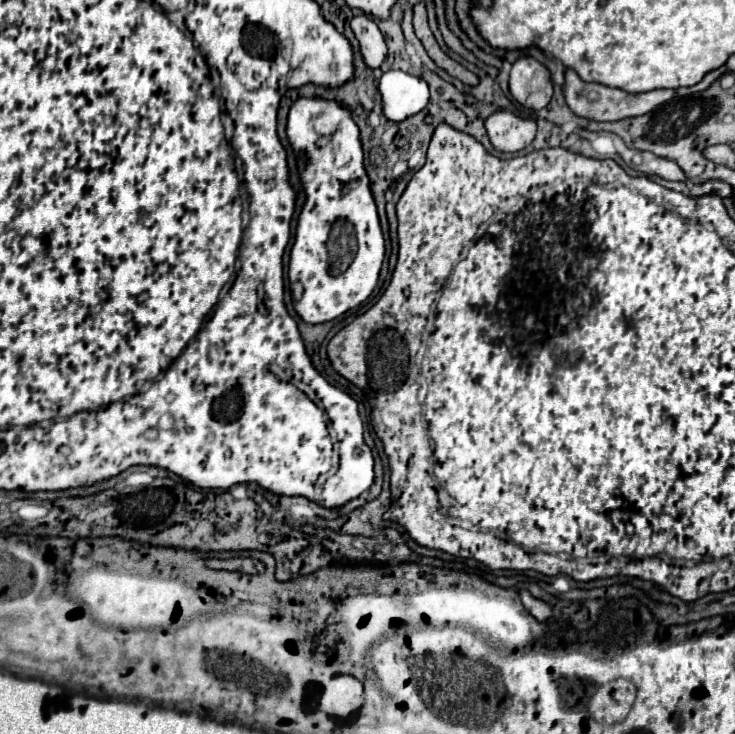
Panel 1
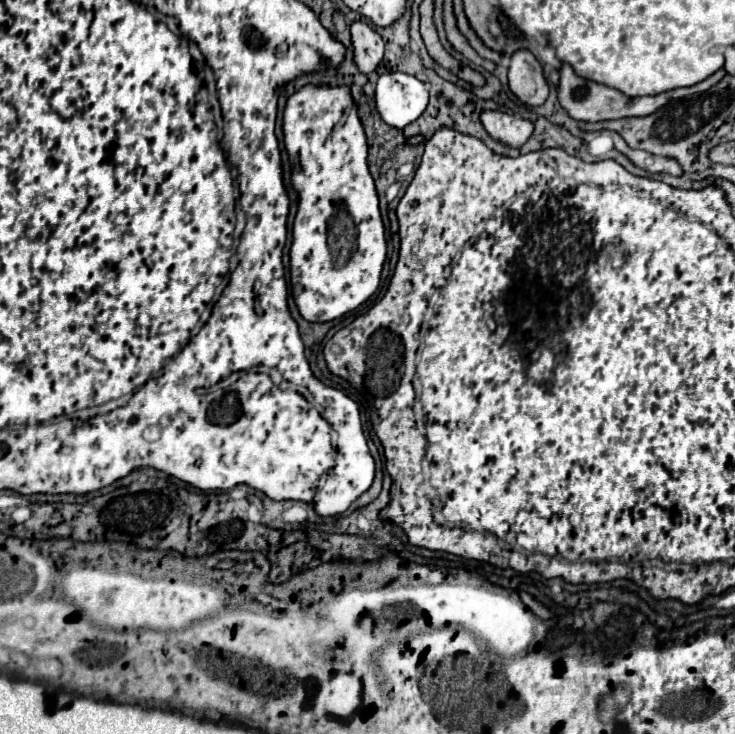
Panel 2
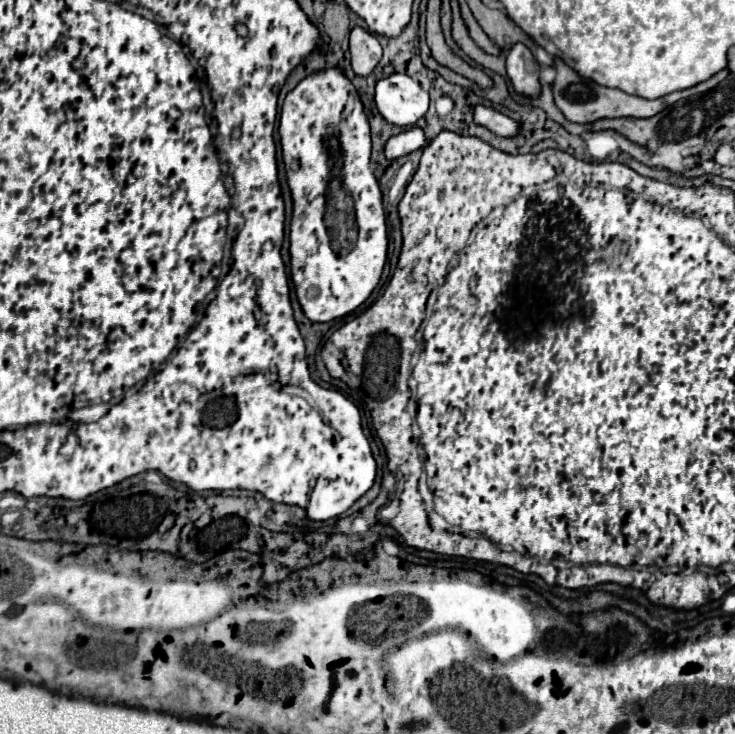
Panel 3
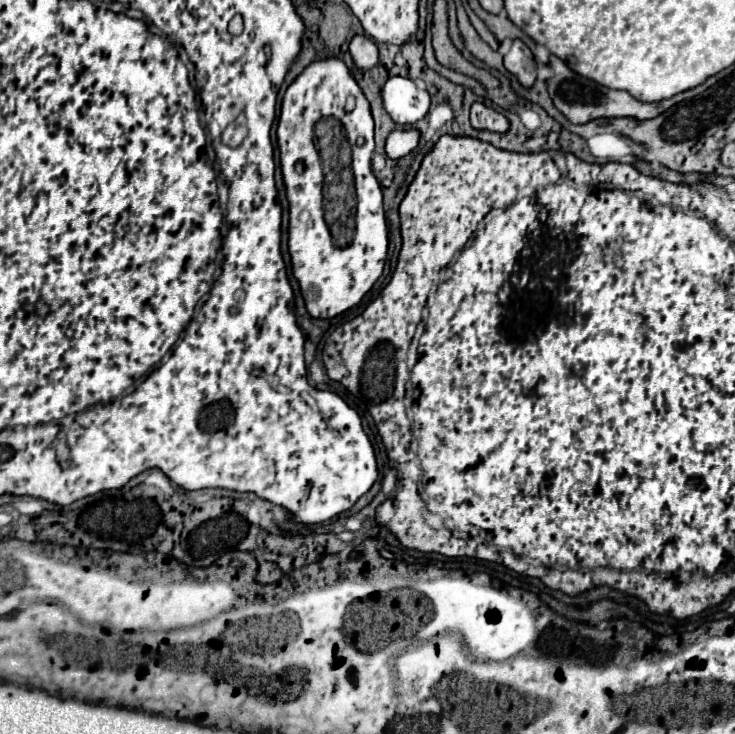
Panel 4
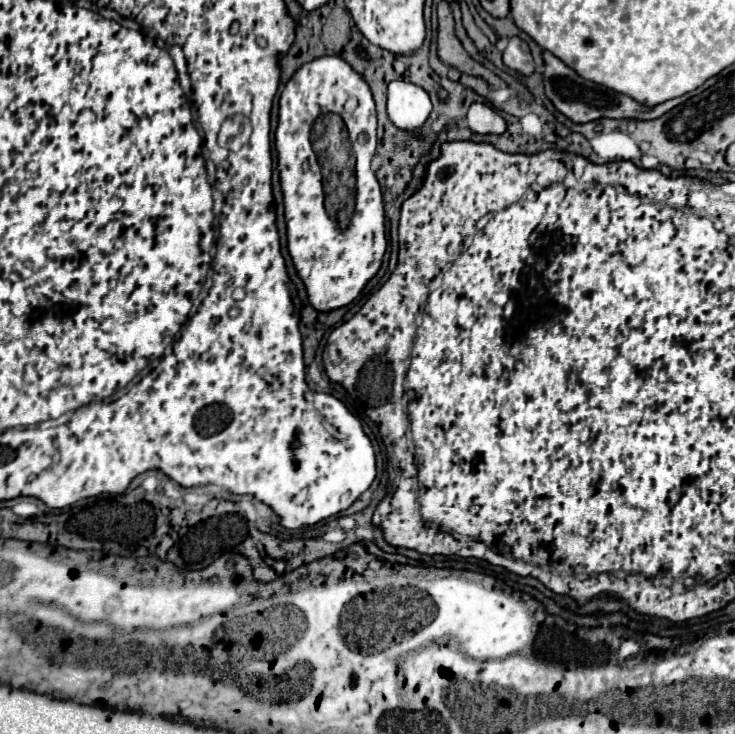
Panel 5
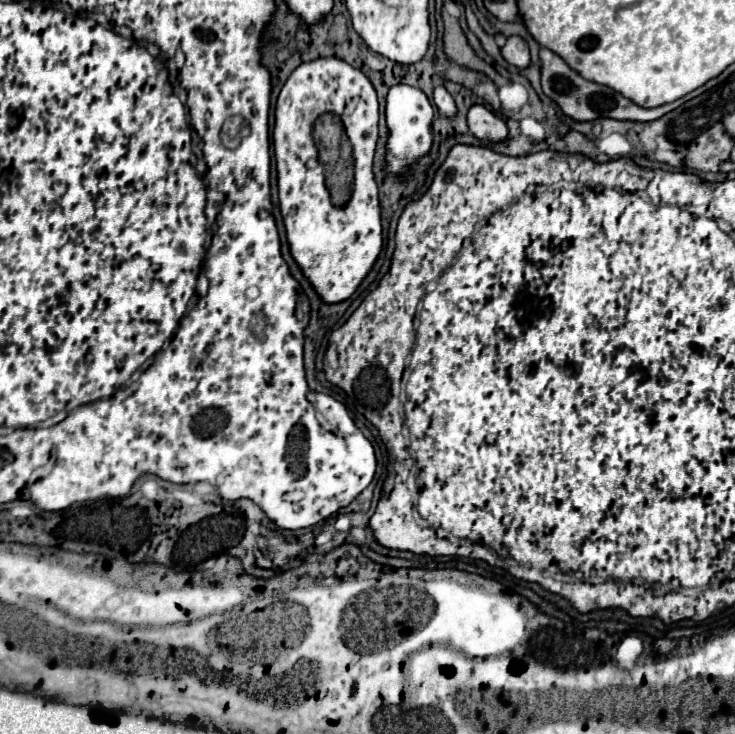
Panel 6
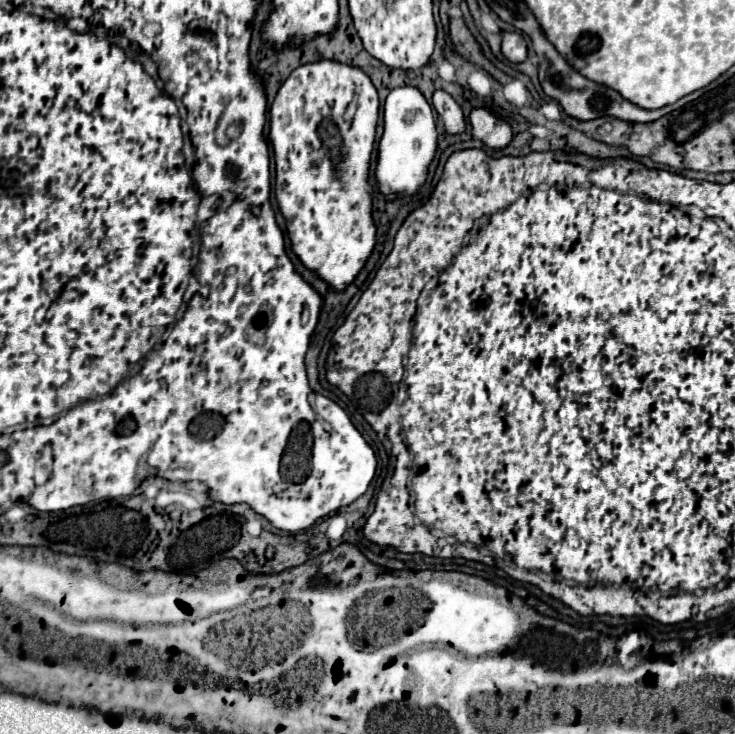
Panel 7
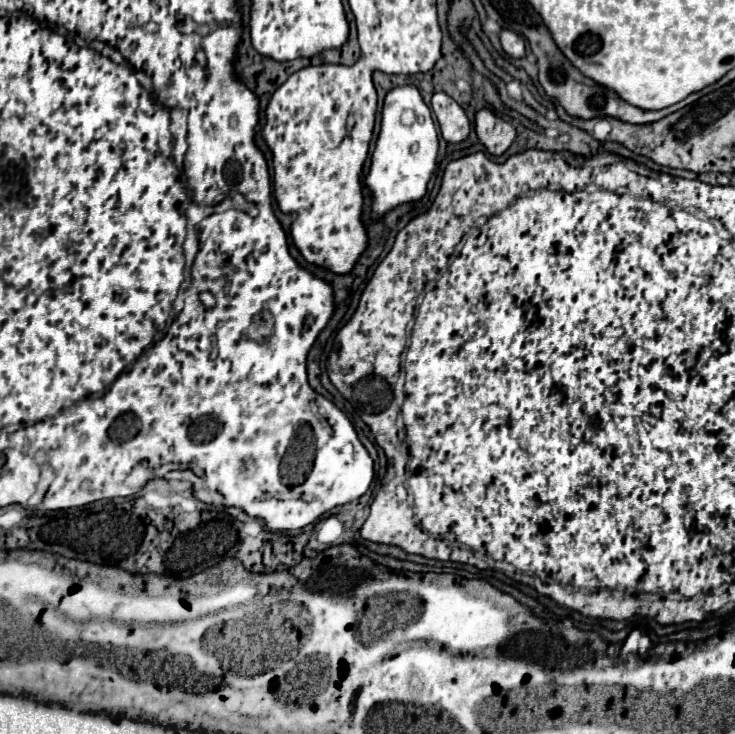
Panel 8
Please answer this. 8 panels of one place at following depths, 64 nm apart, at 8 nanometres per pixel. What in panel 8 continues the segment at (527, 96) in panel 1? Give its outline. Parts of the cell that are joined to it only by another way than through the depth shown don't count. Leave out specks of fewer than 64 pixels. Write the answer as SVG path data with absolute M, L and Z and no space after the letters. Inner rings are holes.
M502 30L500 32L500 44L504 48L506 54L510 54L512 58L522 58L524 56L524 38L512 30Z

